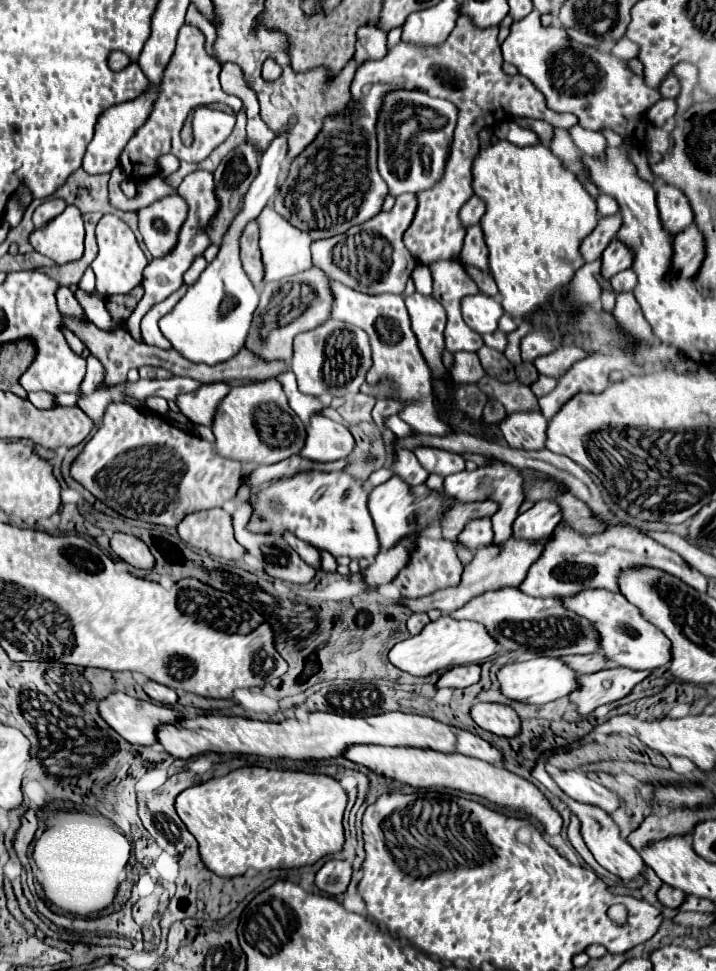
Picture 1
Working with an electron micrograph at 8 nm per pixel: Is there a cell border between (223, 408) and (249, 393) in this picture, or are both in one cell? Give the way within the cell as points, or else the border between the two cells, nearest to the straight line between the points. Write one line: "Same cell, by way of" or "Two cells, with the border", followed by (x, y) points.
Same cell, by way of (225, 404)

